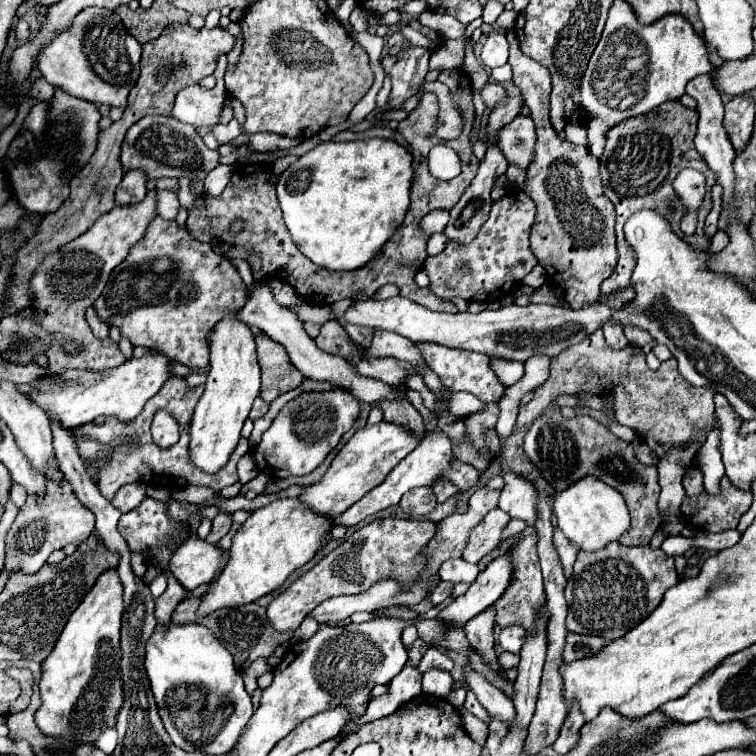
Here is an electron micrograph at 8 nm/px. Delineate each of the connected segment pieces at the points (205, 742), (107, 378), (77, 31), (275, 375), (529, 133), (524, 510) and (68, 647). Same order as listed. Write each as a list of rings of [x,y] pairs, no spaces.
[[[170,623],[168,631],[156,627],[146,645],[146,673],[160,719],[176,747],[206,755],[226,755],[232,751],[254,709],[242,675],[232,663],[232,653],[208,627],[198,623]]]
[[[154,351],[146,353],[140,359],[132,357],[120,367],[108,371],[70,369],[60,375],[46,375],[32,383],[34,391],[30,393],[30,399],[48,415],[58,417],[62,421],[62,427],[66,429],[90,423],[100,415],[116,415],[120,421],[132,421],[142,411],[146,401],[154,397],[160,391],[160,387],[172,377],[170,363],[172,361],[166,355]]]
[[[88,7],[80,11],[72,27],[60,33],[50,45],[40,51],[38,67],[44,79],[74,97],[86,99],[96,105],[126,107],[128,93],[140,75],[142,45],[124,29],[114,11]]]
[[[256,337],[256,355],[262,371],[260,397],[266,405],[270,405],[278,395],[296,389],[304,381],[302,373],[296,367],[292,367],[286,349],[270,337]]]
[[[518,115],[510,125],[506,125],[498,135],[500,151],[510,165],[520,169],[528,169],[534,159],[534,145],[536,145],[536,129],[528,115]]]
[[[506,471],[502,473],[506,485],[500,491],[500,503],[498,507],[502,511],[506,511],[510,517],[518,517],[524,519],[530,527],[536,523],[538,517],[538,509],[536,509],[536,491],[532,487],[532,483],[528,483],[526,479],[522,479],[520,475]]]
[[[108,569],[96,579],[94,587],[70,615],[54,651],[42,663],[42,707],[36,711],[36,725],[44,735],[76,743],[96,743],[106,729],[116,727],[116,717],[122,707],[122,613],[122,583],[116,569]]]

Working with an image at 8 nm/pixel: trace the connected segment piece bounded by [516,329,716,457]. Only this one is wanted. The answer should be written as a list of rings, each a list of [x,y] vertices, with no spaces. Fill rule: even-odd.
[[[596,329],[582,343],[552,357],[550,367],[550,377],[536,389],[534,399],[520,407],[518,425],[530,425],[558,395],[586,391],[592,395],[610,395],[616,421],[632,427],[658,457],[666,455],[672,445],[686,443],[688,439],[704,441],[714,429],[714,391],[710,387],[690,385],[678,373],[674,357],[664,361],[656,371],[650,371],[644,361],[644,351],[638,345],[626,345],[614,351],[606,347],[602,329]]]

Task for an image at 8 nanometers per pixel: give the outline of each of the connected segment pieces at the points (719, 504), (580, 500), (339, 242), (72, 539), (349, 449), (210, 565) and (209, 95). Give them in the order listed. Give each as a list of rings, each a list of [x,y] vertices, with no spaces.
[[[726,477],[720,481],[720,493],[708,495],[702,491],[698,497],[684,497],[682,501],[682,513],[686,519],[692,519],[694,515],[700,519],[694,519],[694,529],[708,531],[708,533],[720,533],[730,529],[736,529],[740,517],[748,511],[752,503],[752,493],[736,489]]]
[[[590,475],[580,479],[578,483],[572,483],[572,487],[566,487],[564,491],[556,493],[552,507],[558,519],[558,527],[582,551],[602,549],[610,541],[618,541],[618,537],[630,527],[630,515],[624,497],[616,489],[608,487],[606,483],[600,483],[600,479]]]
[[[374,137],[374,139],[358,139],[358,141],[326,141],[326,143],[320,143],[316,145],[314,149],[310,149],[308,153],[304,153],[296,163],[292,163],[282,175],[280,175],[280,181],[278,181],[278,203],[280,203],[280,209],[282,209],[282,219],[292,235],[292,241],[296,243],[296,247],[300,247],[300,251],[312,259],[312,263],[324,267],[324,269],[330,269],[330,271],[350,271],[350,269],[358,269],[362,267],[364,263],[368,263],[374,253],[394,235],[396,231],[396,225],[402,223],[406,211],[408,211],[408,205],[410,205],[410,181],[412,181],[412,155],[408,153],[406,147],[398,145],[396,141],[390,141],[390,139],[380,139],[380,137]]]
[[[47,480],[44,499],[28,497],[24,507],[18,511],[12,527],[8,529],[4,569],[8,571],[8,575],[12,571],[20,571],[26,575],[36,573],[46,563],[46,559],[52,551],[62,549],[68,543],[78,545],[84,539],[88,539],[88,535],[92,531],[94,531],[94,515],[88,507],[84,507],[76,499],[70,482],[64,480],[61,483],[56,483]]]
[[[378,423],[378,425],[366,425],[358,429],[352,439],[338,451],[334,461],[330,463],[324,477],[306,487],[298,499],[318,515],[324,515],[328,519],[338,517],[348,507],[352,507],[356,501],[360,501],[368,491],[372,491],[376,485],[380,485],[386,475],[420,443],[420,437],[414,437],[408,429],[398,427],[394,423]]]
[[[192,537],[172,553],[168,569],[184,589],[192,591],[202,583],[210,583],[214,573],[224,567],[226,561],[228,557],[224,557],[222,549]]]
[[[227,56],[218,57],[217,85],[212,91],[202,89],[200,85],[188,85],[176,95],[172,117],[192,127],[214,127],[220,121],[220,113],[226,101],[224,75],[228,66]]]

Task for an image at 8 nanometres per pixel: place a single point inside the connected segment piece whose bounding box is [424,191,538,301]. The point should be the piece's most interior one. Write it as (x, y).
(499, 257)

